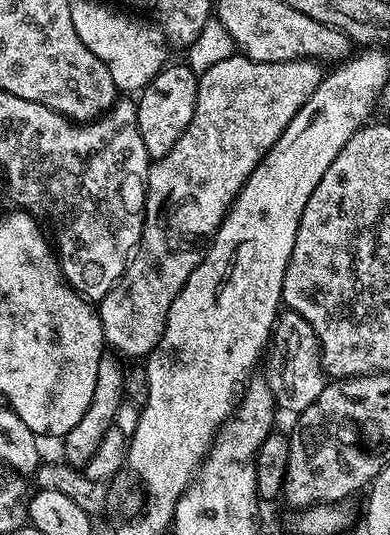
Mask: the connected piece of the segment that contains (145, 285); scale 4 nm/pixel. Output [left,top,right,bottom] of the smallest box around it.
[99,54,322,358]

